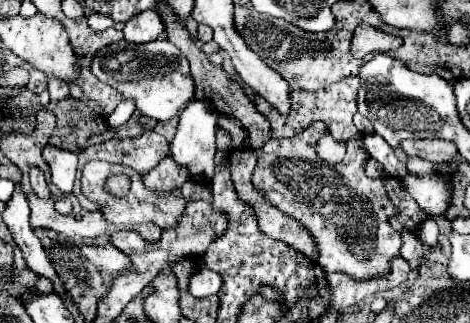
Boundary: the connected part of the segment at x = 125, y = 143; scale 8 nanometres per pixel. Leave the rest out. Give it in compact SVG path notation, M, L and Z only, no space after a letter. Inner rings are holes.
M149 130L139 138L125 138L125 140L109 140L105 144L89 146L79 152L79 166L77 176L81 178L81 170L89 160L105 160L109 164L125 164L139 174L153 170L165 156L169 154L169 142Z

